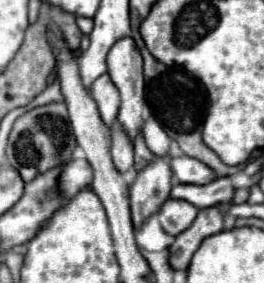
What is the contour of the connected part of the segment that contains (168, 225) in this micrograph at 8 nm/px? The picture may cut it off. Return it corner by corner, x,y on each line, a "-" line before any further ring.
168,199
158,211
160,225
168,235
178,235
184,229
188,229
196,215
198,215
198,209
192,203
180,201
180,199

